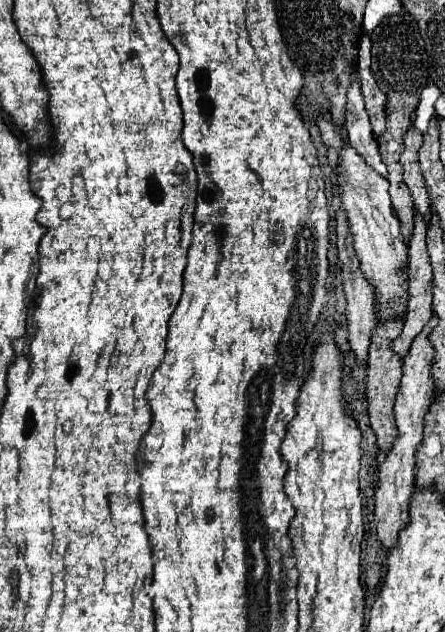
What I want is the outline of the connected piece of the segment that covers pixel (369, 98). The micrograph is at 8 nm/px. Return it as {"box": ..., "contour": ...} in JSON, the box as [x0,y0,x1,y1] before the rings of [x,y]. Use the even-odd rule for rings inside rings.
{"box":[358,35,386,139],"contour":[[[362,35],[360,49],[358,49],[358,77],[362,87],[362,97],[366,101],[366,111],[370,115],[372,133],[378,139],[386,129],[386,95],[376,85],[376,79],[370,69],[370,37]]]}

